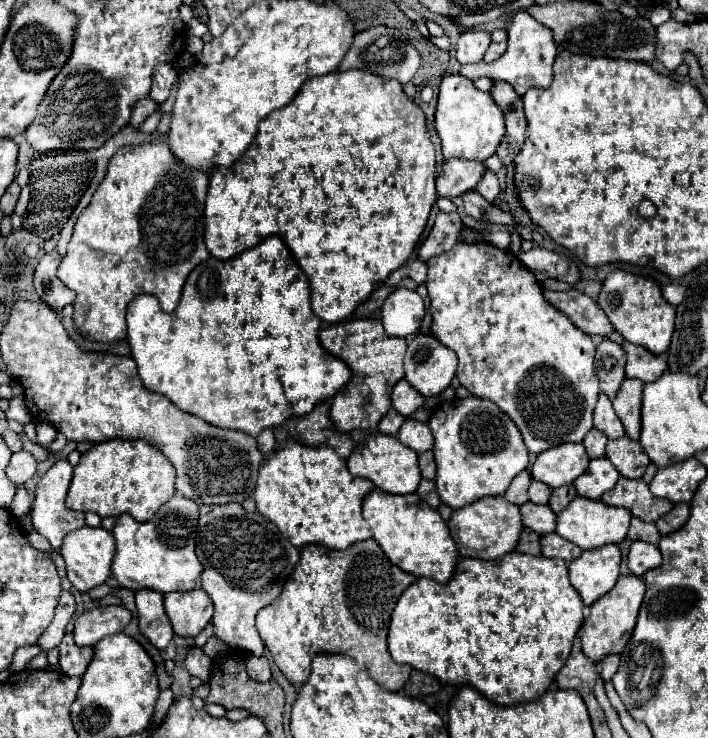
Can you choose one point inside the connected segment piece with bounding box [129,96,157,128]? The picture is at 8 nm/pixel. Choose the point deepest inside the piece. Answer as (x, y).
(146, 107)

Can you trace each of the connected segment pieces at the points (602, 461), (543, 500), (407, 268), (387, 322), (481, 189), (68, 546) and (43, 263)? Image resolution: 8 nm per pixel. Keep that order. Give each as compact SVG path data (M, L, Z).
M595 458L589 462L589 468L583 476L579 476L573 484L577 488L577 494L591 500L601 500L601 496L615 486L619 480L617 468L607 458Z
M531 480L531 488L529 488L529 498L533 504L547 504L549 498L551 498L551 488L543 482L537 482L537 480Z
M413 258L411 262L407 262L399 270L395 270L389 276L389 280L385 281L385 284L395 287L399 284L399 280L403 280L403 278L413 278L417 284L423 284L425 282L425 274L427 274L427 262L423 262L419 258Z
M397 288L381 308L381 320L389 336L409 336L419 330L425 302L415 290Z
M485 168L485 174L483 174L483 178L479 180L479 184L475 186L475 190L485 198L485 200L489 200L489 202L493 202L497 196L499 196L499 180L497 180L497 176L495 176L495 172L491 172L489 168Z
M83 526L79 532L71 532L67 540L63 542L63 552L61 552L65 564L67 564L67 578L69 582L79 590L79 592L89 592L91 588L105 584L111 576L111 562L115 556L115 538L111 532L105 528L89 528Z
M57 250L45 252L35 268L35 290L45 304L53 310L61 310L63 306L73 302L73 292L65 288L65 284L57 278L57 268L61 264L61 254Z

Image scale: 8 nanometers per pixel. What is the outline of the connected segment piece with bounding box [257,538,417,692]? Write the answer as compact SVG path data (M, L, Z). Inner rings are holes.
M373 538L353 544L351 548L345 550L329 550L319 544L307 544L301 548L301 560L295 566L291 580L287 580L287 584L283 586L279 600L257 614L259 636L263 638L267 650L273 654L277 668L285 674L285 678L293 686L299 686L307 680L309 668L287 668L287 654L301 658L311 652L311 654L351 656L361 668L369 672L369 676L375 682L379 682L389 692L399 692L411 674L411 666L401 666L391 658L387 650L387 630L397 600L401 598L405 588L415 580L417 578L413 574L407 574L395 564L391 564L391 560L383 554L383 550Z

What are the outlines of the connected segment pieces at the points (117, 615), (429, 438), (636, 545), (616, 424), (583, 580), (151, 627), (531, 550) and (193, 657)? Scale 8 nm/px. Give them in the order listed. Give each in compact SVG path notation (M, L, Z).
M97 606L85 610L75 620L75 644L93 646L107 634L123 632L131 622L131 612L123 606Z
M405 420L405 424L401 426L397 438L409 446L411 450L415 450L417 454L427 452L433 448L433 432L429 428L427 422L417 422L417 420Z
M633 542L631 544L627 564L635 576L643 576L647 570L657 568L661 562L663 562L663 556L657 546L647 544L647 542Z
M599 394L593 418L595 418L595 428L603 430L607 438L623 438L625 436L625 428L623 428L621 420L617 418L617 414L615 414L615 410L611 406L609 396Z
M615 544L583 552L579 560L569 564L571 586L579 592L585 606L591 606L615 586L619 578L619 564L621 552Z
M139 590L135 592L135 602L137 602L137 612L139 612L141 632L159 650L167 648L167 644L173 638L173 628L165 614L163 594L155 590Z
M523 528L523 536L521 536L519 544L517 544L517 550L523 552L523 554L539 556L539 554L541 554L541 544L539 544L539 540L541 540L541 534L537 534L537 532L529 530L529 528Z
M193 648L193 650L189 650L189 654L187 654L187 660L185 660L185 666L187 666L187 670L189 670L189 674L193 676L193 678L199 678L203 684L209 684L209 676L211 676L211 666L213 662L211 662L211 658L209 656L205 656L205 652L203 650L199 650L199 648Z

